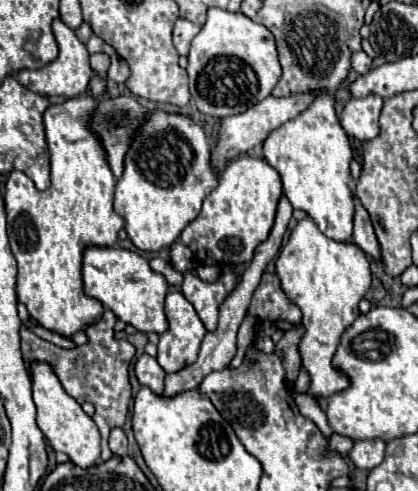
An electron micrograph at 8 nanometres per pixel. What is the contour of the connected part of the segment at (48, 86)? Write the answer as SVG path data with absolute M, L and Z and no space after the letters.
M56 18L52 22L52 30L60 48L60 54L56 60L52 60L50 64L46 64L40 70L20 70L16 72L16 80L26 86L28 90L40 94L40 96L62 96L62 98L76 98L82 96L86 92L86 86L94 74L94 70L90 68L90 54L86 50L86 46L76 38L74 30L68 28L60 18Z

